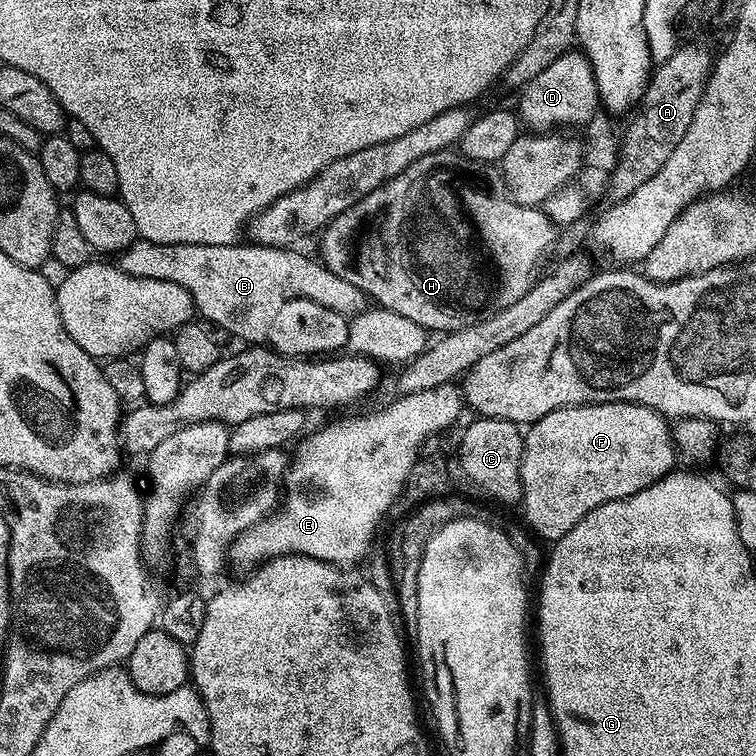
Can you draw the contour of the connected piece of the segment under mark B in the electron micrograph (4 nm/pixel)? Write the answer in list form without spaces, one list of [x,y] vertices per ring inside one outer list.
[[[138,238],[125,252],[119,253],[118,267],[134,278],[154,278],[182,286],[194,298],[197,313],[209,325],[215,326],[217,329],[219,329],[218,327],[225,328],[230,335],[240,340],[245,336],[253,337],[257,334],[264,315],[277,309],[276,302],[282,305],[291,299],[310,299],[343,314],[363,312],[366,308],[366,297],[363,292],[358,290],[358,286],[350,286],[350,282],[338,278],[338,274],[334,274],[330,269],[324,267],[319,259],[311,260],[310,257],[296,252],[300,250],[271,248],[255,242],[244,243],[159,244]]]

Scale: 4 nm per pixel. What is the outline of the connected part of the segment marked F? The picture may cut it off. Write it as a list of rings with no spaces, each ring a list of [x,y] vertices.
[[[577,404],[574,408],[559,408],[537,420],[524,436],[520,463],[522,504],[524,500],[524,516],[529,526],[547,542],[559,542],[590,510],[606,502],[625,500],[670,475],[677,467],[678,453],[673,429],[668,424],[660,413],[641,404]]]

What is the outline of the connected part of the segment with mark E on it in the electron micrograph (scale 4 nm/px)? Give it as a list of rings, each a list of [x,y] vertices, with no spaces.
[[[455,383],[405,393],[398,398],[393,404],[388,404],[369,416],[340,420],[317,432],[309,431],[295,445],[296,457],[293,455],[288,465],[282,507],[238,534],[232,543],[232,549],[228,551],[228,560],[244,568],[240,570],[251,570],[265,560],[273,560],[275,556],[309,556],[337,566],[352,566],[357,563],[355,560],[363,561],[376,540],[376,527],[379,526],[380,519],[387,514],[392,503],[397,503],[412,467],[421,459],[420,447],[423,442],[431,435],[447,433],[461,419],[460,411],[465,411],[466,408],[461,389]]]

